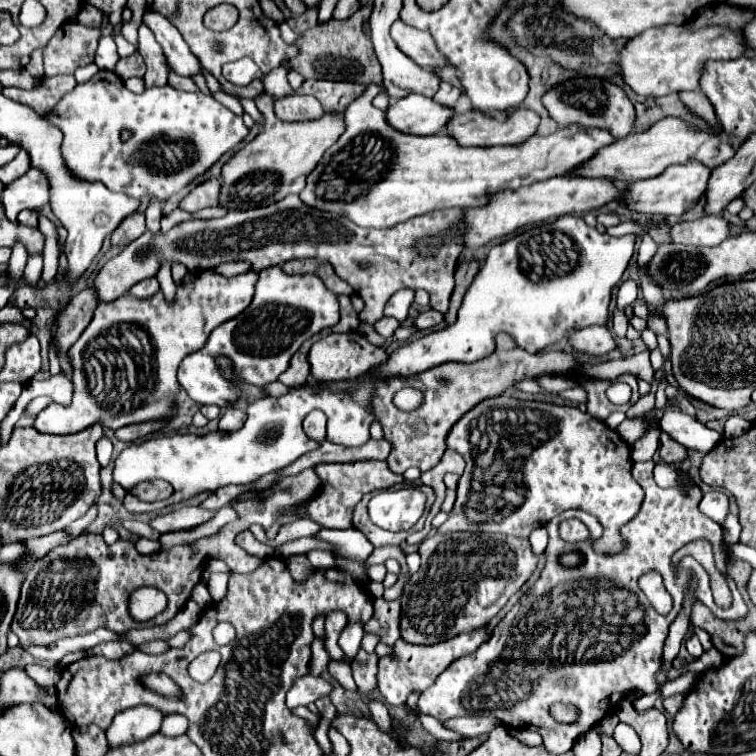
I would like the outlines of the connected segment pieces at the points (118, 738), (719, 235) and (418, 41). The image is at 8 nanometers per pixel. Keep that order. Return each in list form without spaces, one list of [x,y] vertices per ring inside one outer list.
[[[139,705],[131,707],[127,711],[121,711],[115,715],[107,729],[107,741],[109,747],[119,747],[119,745],[131,745],[137,741],[143,741],[145,737],[153,735],[159,731],[163,721],[163,713],[159,709]]]
[[[703,217],[697,221],[675,223],[671,229],[671,243],[693,247],[715,247],[731,233],[731,223],[725,217]]]
[[[397,19],[391,25],[391,37],[409,59],[413,59],[417,65],[425,69],[433,69],[433,67],[447,63],[447,59],[439,53],[433,37],[427,31],[413,29],[405,25],[401,19]]]

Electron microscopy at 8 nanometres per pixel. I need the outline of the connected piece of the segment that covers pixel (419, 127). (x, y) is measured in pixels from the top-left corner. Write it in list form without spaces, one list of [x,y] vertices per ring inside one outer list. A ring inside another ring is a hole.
[[[407,95],[389,105],[385,111],[387,123],[401,133],[435,135],[453,117],[453,109],[437,105],[423,95]]]

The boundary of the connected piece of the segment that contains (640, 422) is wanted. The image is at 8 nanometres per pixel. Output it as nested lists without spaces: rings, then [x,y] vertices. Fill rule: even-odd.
[[[635,417],[635,419],[625,419],[625,421],[617,427],[617,433],[623,437],[623,441],[633,443],[633,441],[637,441],[647,429],[649,429],[649,421],[647,421],[645,417]]]

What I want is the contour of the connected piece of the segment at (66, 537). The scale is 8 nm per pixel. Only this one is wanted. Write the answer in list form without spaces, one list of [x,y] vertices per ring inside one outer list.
[[[61,529],[59,533],[49,533],[47,537],[31,537],[31,539],[27,539],[27,541],[21,541],[27,551],[25,551],[23,557],[19,557],[19,559],[15,561],[15,567],[19,567],[21,571],[25,571],[25,567],[27,567],[29,563],[39,561],[41,557],[45,557],[51,549],[55,549],[55,547],[59,547],[59,545],[67,545],[71,539],[73,539],[71,533],[69,533],[67,529]]]

